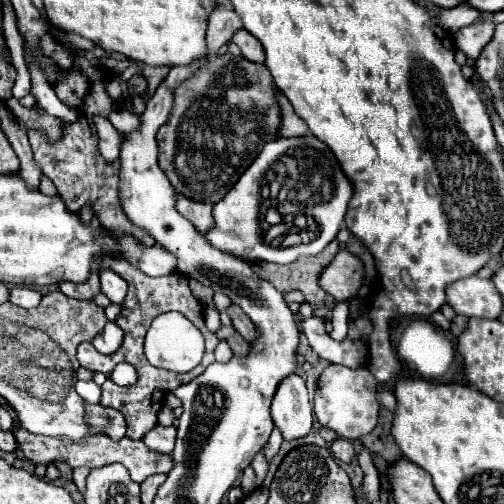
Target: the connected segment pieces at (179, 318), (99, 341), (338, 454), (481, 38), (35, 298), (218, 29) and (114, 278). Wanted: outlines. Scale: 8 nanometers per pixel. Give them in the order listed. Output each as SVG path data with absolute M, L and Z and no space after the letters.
M166 311L166 313L160 313L152 321L152 325L146 333L144 349L146 349L146 359L152 365L170 369L176 373L188 373L200 363L200 359L204 355L204 337L200 335L200 329L188 317L180 315L178 311Z
M108 321L104 331L100 335L94 337L92 345L100 351L100 353L114 353L120 349L120 343L124 341L124 331L120 325L116 325L116 321Z
M336 439L334 443L332 443L332 453L334 453L334 457L338 459L338 461L342 461L342 463L352 463L354 459L356 459L356 451L354 451L354 445L350 443L350 441L346 441L346 439Z
M472 23L454 35L454 45L468 59L476 62L482 47L492 39L492 33L494 33L492 23Z
M18 285L18 287L12 287L12 289L10 289L10 303L18 305L18 307L22 307L22 309L32 309L32 307L36 307L36 305L40 303L40 299L42 299L42 295L40 295L38 291L30 289L30 287Z
M218 5L208 21L206 31L206 47L208 55L216 55L218 49L230 41L230 37L236 33L236 29L242 29L242 21L232 9L232 5Z
M112 269L100 271L100 285L102 285L104 295L112 303L122 303L124 297L126 297L126 293L128 293L128 283L118 273L114 273Z

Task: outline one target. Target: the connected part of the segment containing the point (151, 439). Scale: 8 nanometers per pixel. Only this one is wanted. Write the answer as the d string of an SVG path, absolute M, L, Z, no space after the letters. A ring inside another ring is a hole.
M156 425L150 433L144 435L142 441L146 443L146 447L170 455L172 453L172 447L174 447L174 439L176 439L176 427Z

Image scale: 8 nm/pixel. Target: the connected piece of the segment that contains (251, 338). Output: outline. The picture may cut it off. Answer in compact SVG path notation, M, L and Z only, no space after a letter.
M232 305L232 307L228 309L228 315L232 317L232 323L234 323L236 331L238 331L248 343L254 343L254 341L256 341L256 335L260 335L260 333L256 331L256 325L244 315L244 311L242 311L238 305Z

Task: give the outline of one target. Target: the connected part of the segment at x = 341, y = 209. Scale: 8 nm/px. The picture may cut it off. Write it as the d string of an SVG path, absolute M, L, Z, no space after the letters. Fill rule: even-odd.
M280 137L264 145L256 161L244 171L238 183L220 199L212 209L214 227L204 233L204 239L220 249L222 253L236 255L246 261L272 261L278 265L288 265L298 257L318 255L338 233L348 201L352 197L352 183L344 175L340 163L328 145L316 137ZM268 211L280 215L280 223L268 223Z

